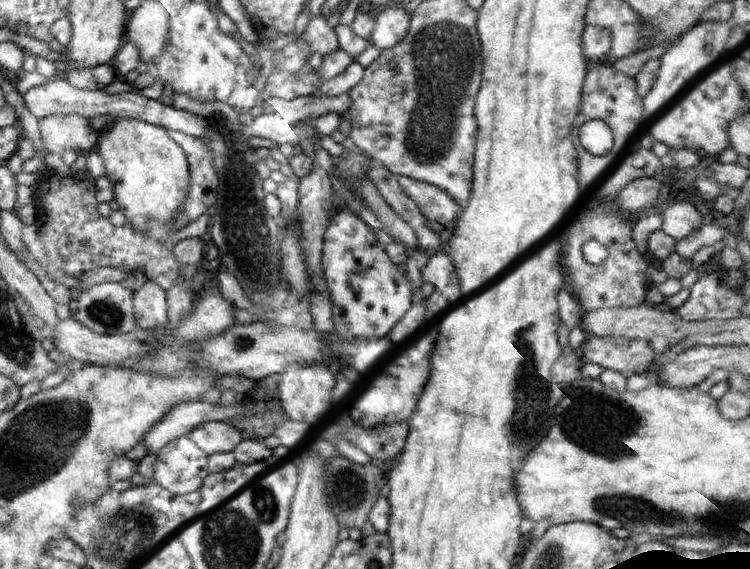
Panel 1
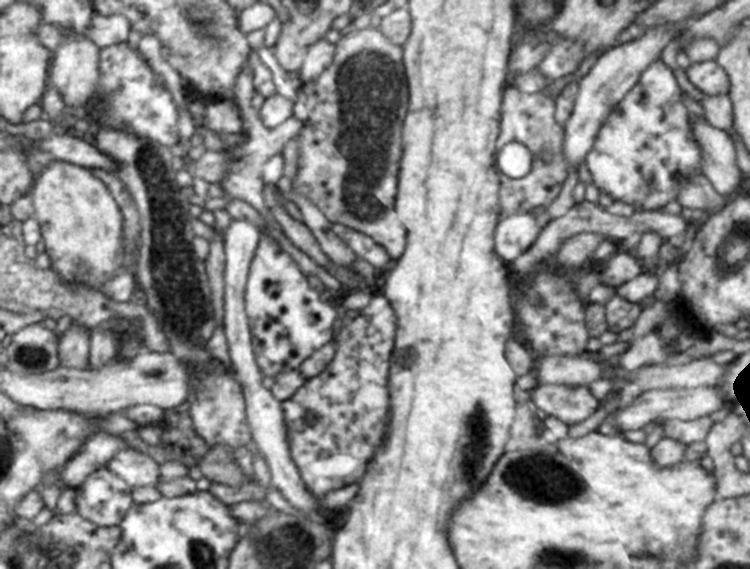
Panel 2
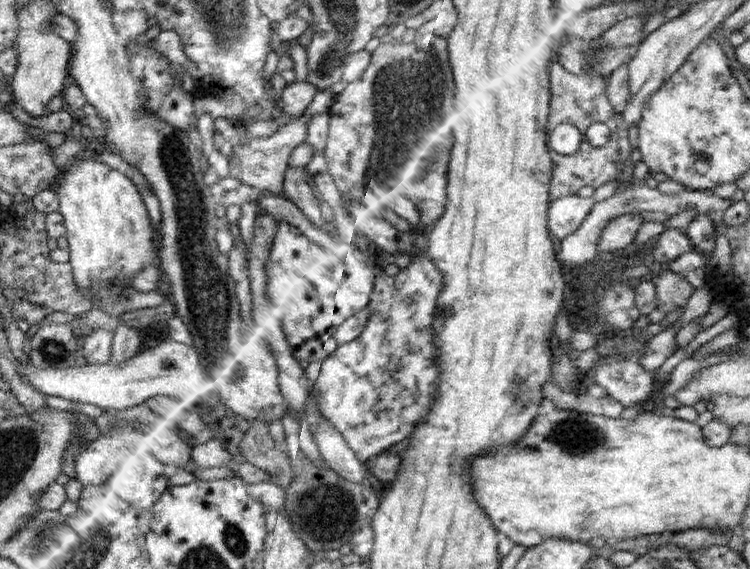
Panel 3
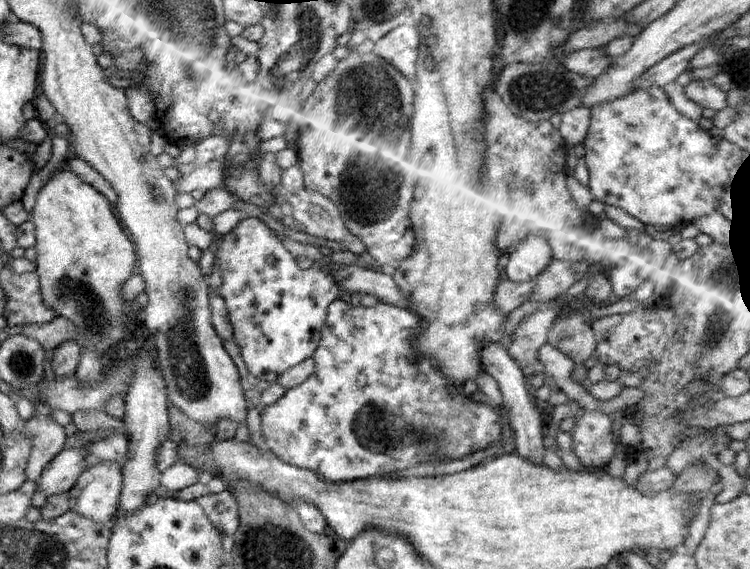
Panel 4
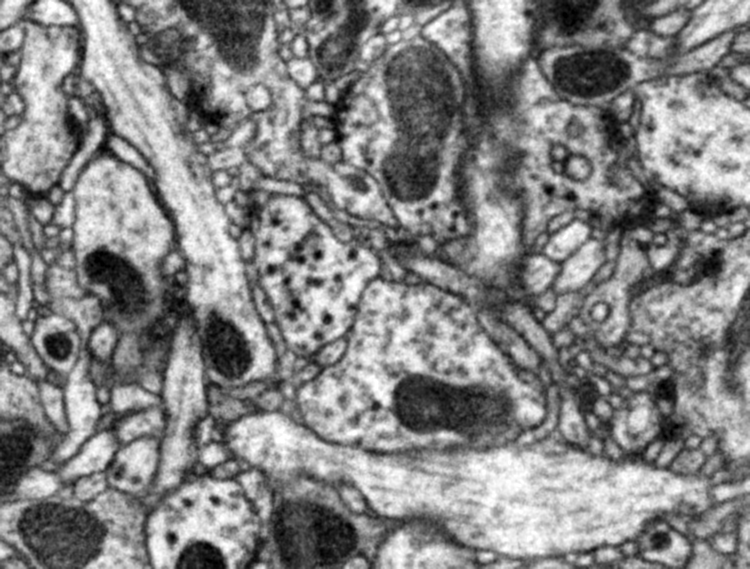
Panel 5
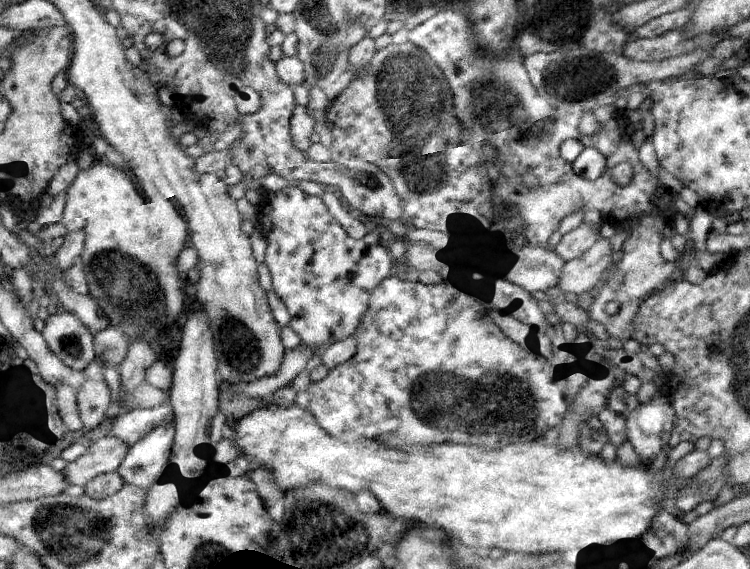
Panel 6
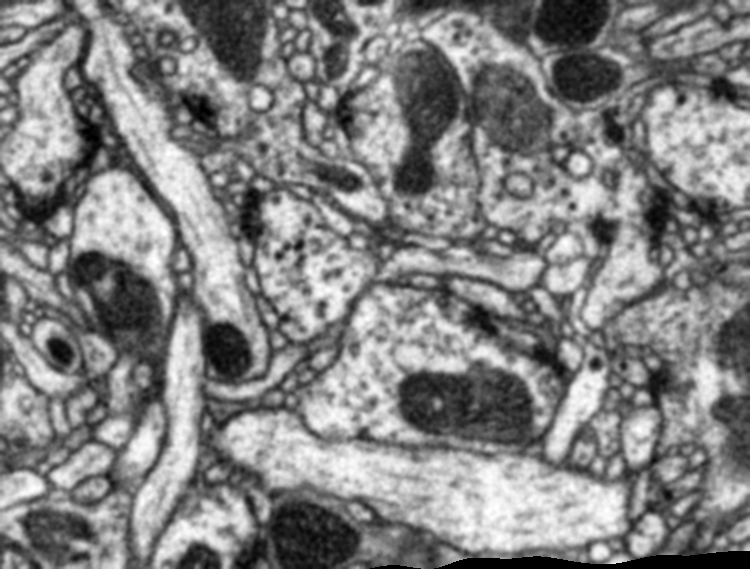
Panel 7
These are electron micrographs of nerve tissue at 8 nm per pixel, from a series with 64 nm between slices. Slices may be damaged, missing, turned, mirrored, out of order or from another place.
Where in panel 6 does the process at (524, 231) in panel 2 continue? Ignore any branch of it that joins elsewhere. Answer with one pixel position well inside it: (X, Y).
(582, 239)

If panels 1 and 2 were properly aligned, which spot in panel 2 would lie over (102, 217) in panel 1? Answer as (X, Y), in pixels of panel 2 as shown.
(29, 258)

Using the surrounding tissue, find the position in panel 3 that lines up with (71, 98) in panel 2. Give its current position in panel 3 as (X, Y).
(92, 89)

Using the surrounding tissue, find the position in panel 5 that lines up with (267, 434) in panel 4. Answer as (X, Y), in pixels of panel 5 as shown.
(305, 411)

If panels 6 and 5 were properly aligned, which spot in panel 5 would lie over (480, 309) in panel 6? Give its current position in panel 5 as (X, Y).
(468, 312)

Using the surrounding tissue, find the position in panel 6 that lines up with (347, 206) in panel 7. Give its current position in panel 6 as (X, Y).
(359, 203)

